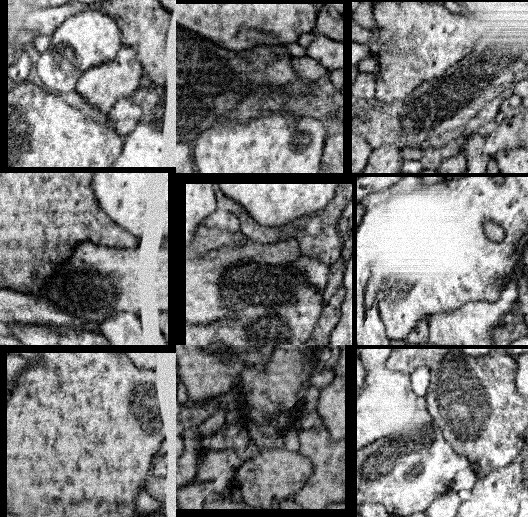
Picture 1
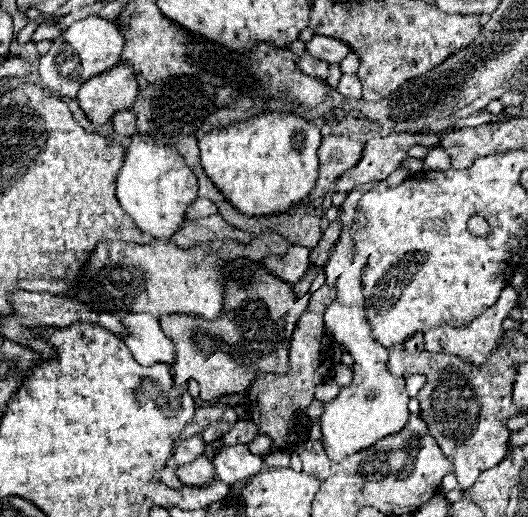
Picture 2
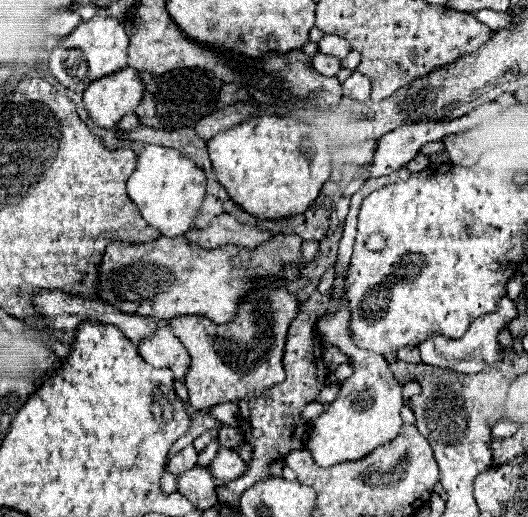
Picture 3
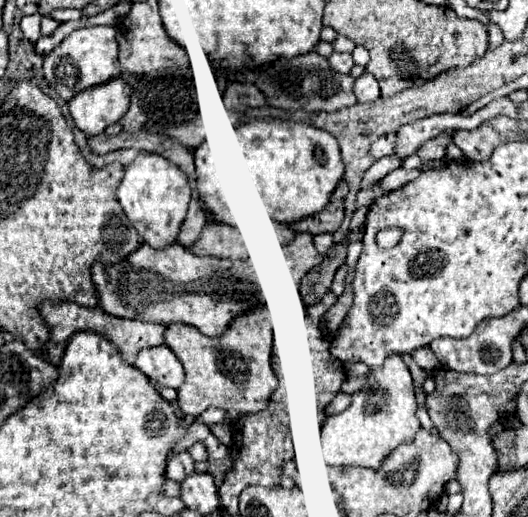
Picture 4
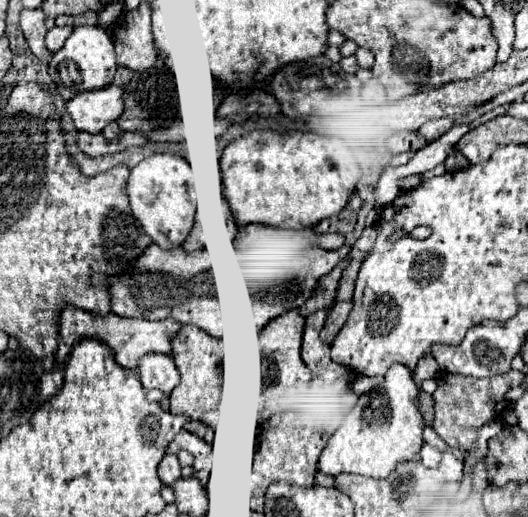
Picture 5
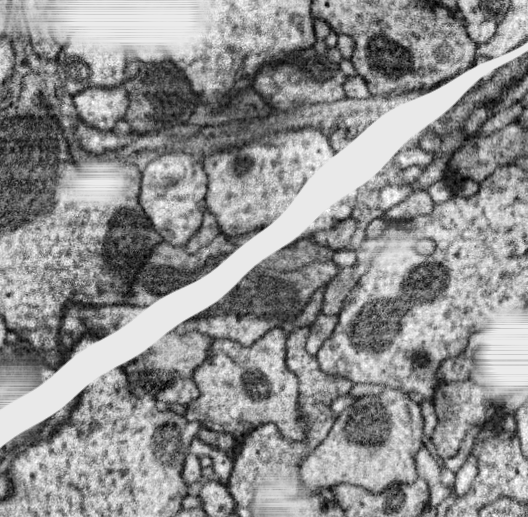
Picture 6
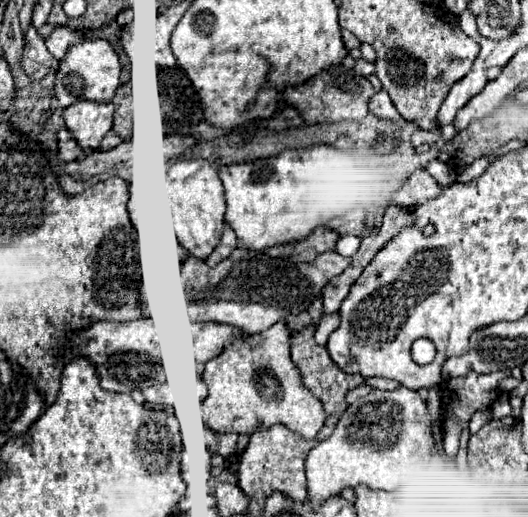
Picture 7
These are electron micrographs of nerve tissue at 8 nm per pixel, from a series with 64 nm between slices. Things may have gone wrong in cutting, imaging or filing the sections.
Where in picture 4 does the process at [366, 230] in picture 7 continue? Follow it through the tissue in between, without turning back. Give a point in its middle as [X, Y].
[329, 220]

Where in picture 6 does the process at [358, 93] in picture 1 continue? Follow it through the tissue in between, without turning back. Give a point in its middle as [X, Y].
[356, 88]

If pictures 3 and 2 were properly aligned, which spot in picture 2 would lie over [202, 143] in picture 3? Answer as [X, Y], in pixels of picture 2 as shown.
[195, 147]

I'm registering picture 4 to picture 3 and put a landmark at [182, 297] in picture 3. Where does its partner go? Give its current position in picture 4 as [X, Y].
[169, 301]

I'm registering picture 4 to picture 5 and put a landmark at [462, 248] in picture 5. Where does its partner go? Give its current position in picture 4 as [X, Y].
[470, 244]

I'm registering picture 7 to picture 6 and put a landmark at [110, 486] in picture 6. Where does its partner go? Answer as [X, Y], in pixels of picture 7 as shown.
[89, 480]

